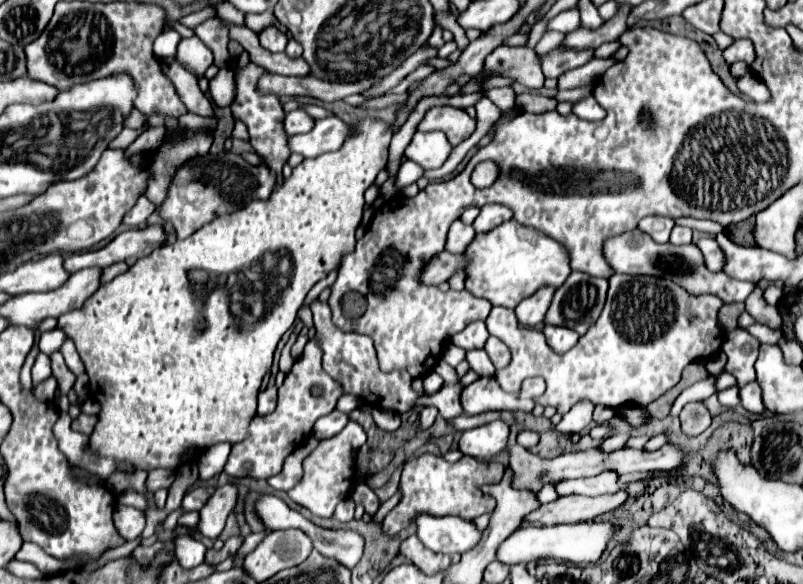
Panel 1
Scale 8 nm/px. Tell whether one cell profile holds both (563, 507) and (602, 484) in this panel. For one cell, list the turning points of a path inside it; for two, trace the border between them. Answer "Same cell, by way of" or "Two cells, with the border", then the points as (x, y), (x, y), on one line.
Two cells, with the border (559, 497), (571, 495), (580, 495), (587, 497), (614, 495), (616, 494), (616, 492), (618, 492), (618, 490), (621, 490), (623, 487)

